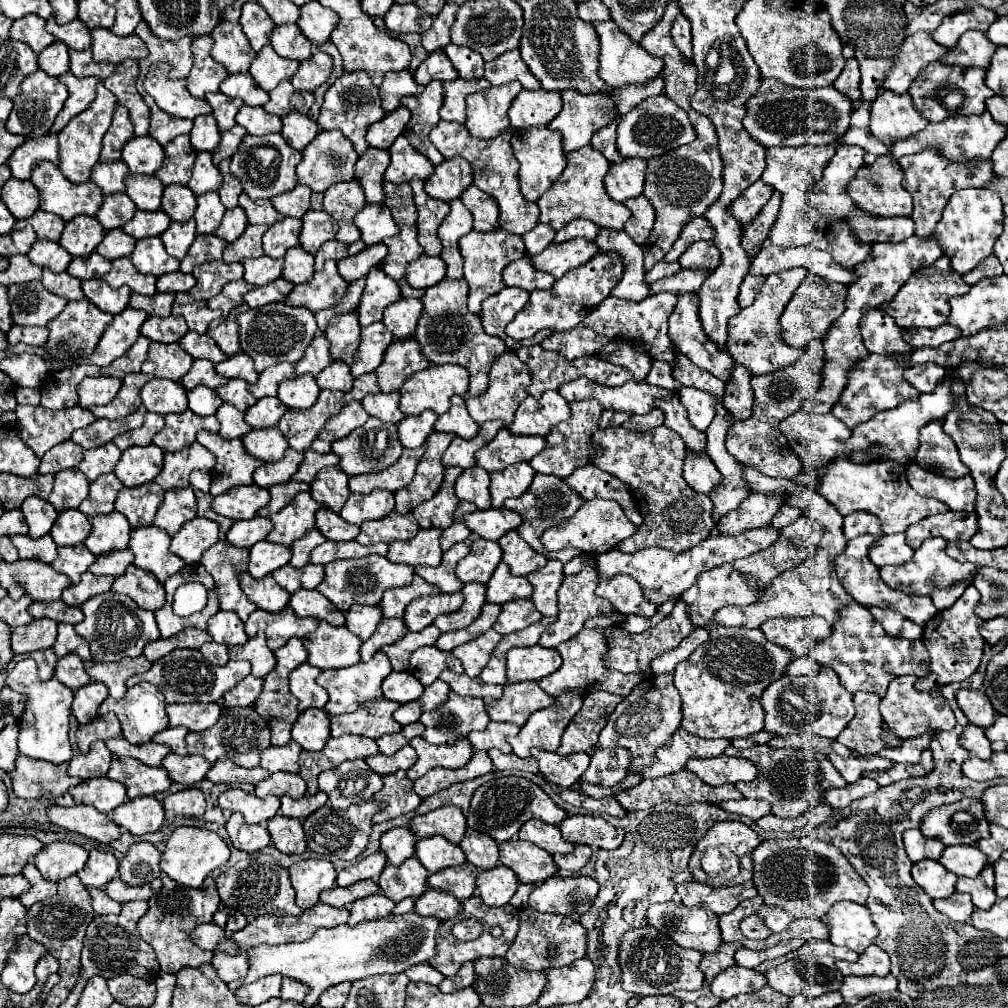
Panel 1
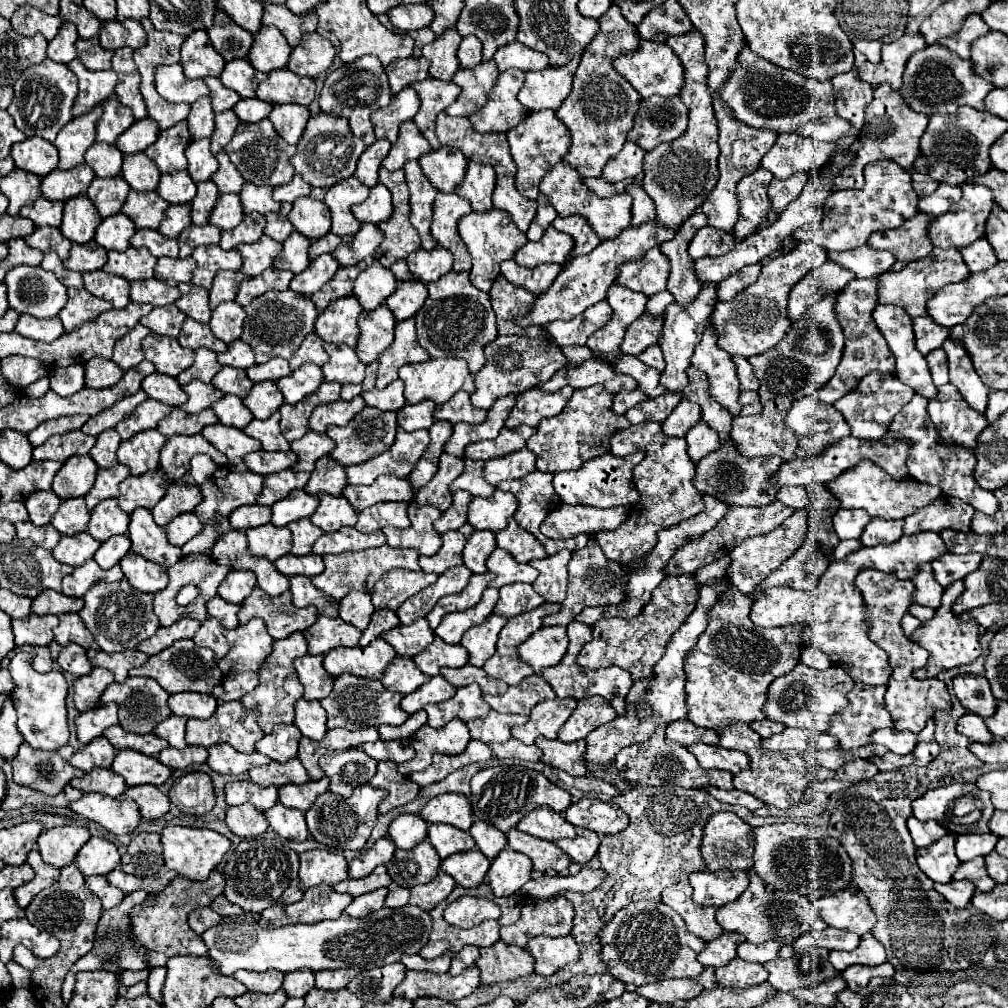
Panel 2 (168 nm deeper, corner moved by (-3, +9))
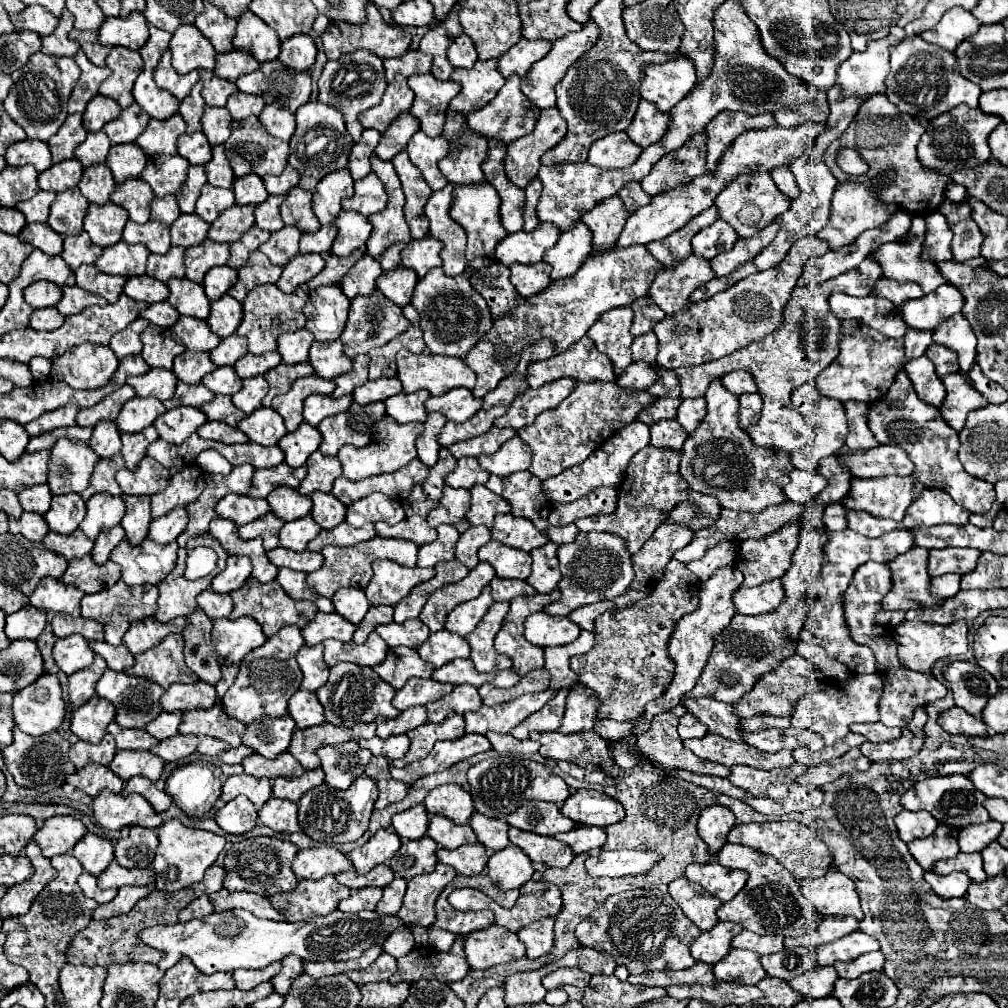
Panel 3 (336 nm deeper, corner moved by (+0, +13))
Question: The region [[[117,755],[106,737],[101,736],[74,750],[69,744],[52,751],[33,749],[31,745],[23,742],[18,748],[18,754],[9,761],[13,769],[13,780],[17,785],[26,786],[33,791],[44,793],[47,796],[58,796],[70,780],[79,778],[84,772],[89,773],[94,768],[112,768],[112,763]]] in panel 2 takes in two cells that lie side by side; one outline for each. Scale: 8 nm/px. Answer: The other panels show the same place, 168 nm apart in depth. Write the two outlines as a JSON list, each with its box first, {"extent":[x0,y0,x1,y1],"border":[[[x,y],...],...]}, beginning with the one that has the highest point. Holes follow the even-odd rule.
[{"extent":[68,736,117,773],"border":[[[101,736],[83,745],[78,751],[75,750],[68,758],[68,763],[74,768],[89,773],[94,768],[112,768],[116,755],[117,749],[114,749],[106,737]]]},{"extent":[9,742,84,796],"border":[[[23,742],[18,748],[18,754],[9,761],[14,783],[47,796],[58,796],[70,780],[84,775],[81,769],[68,763],[68,758],[74,751],[69,744],[52,751],[44,751],[33,749]]]}]

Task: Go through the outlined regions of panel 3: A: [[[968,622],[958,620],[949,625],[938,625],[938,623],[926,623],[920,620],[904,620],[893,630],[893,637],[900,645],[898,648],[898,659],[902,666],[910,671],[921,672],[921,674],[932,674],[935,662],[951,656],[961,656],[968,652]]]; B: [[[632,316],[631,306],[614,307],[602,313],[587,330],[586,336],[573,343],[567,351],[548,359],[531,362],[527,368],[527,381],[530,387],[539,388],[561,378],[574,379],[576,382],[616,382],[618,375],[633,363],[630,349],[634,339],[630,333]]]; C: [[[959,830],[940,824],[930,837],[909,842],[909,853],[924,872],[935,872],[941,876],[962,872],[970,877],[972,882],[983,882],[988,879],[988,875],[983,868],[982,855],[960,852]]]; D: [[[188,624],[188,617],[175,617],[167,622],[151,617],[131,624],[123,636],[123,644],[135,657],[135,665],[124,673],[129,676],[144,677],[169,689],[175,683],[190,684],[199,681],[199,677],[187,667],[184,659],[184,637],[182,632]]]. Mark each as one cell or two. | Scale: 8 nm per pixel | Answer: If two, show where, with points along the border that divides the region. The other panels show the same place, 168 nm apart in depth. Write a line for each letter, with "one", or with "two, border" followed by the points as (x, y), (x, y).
A: one
B: two, border (586, 335), (594, 346), (609, 359), (613, 369), (618, 374)
C: two, border (959, 851), (952, 858), (938, 861), (932, 867), (933, 871)
D: two, border (181, 634), (167, 634), (157, 644), (134, 656)

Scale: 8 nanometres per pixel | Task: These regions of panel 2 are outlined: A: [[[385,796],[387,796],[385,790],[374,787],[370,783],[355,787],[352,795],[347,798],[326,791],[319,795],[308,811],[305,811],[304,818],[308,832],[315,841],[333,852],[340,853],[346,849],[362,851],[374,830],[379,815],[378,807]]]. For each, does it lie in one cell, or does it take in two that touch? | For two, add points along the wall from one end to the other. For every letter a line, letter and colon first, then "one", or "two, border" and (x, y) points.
A: one

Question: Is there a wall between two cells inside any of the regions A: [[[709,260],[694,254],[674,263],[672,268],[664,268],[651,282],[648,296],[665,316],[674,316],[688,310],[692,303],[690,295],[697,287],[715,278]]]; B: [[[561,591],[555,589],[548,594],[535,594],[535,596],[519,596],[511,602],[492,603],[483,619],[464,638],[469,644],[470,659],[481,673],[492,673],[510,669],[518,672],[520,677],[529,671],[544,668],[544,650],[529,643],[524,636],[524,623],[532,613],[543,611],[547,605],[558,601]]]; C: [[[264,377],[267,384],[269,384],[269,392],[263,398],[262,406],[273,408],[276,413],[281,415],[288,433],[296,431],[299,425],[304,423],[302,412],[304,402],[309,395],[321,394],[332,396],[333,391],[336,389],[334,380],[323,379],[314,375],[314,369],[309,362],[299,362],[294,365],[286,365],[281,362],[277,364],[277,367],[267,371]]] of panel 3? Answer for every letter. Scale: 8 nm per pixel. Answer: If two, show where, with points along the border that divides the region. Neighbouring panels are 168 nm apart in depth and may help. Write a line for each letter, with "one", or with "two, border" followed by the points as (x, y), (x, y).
A: one
B: two, border (510, 602), (508, 611), (493, 639), (494, 649), (510, 658), (510, 668)
C: two, border (313, 375), (298, 378), (284, 393), (279, 394), (272, 400), (272, 407)

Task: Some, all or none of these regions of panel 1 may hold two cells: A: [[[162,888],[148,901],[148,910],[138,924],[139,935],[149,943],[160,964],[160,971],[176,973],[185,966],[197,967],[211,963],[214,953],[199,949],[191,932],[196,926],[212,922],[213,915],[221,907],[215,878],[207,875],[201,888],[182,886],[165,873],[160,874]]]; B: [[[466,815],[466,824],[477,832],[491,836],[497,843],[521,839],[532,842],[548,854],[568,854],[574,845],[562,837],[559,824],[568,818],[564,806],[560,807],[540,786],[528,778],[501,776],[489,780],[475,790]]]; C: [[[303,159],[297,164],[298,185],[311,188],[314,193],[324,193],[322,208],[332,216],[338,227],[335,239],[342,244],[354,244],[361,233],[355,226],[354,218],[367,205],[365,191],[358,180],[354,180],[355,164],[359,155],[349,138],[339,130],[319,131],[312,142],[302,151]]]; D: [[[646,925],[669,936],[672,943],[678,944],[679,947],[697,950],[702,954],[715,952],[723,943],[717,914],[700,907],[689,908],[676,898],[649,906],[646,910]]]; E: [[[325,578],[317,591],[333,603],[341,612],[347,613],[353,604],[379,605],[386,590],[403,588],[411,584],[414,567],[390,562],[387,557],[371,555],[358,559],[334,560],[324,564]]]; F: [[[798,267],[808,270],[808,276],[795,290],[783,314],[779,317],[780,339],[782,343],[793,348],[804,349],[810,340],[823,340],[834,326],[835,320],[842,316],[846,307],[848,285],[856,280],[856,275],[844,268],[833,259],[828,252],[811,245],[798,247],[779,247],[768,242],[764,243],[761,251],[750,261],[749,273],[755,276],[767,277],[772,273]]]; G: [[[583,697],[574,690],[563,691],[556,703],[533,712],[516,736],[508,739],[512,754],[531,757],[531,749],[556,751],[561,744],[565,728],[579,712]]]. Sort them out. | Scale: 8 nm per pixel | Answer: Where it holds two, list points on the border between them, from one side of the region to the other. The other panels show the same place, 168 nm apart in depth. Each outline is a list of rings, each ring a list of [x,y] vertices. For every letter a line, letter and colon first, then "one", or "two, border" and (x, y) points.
A: one
B: two, border (558, 825), (532, 817), (518, 830), (518, 838)
C: two, border (353, 179), (333, 183), (324, 193)
D: one
E: one
F: two, border (808, 273), (815, 273), (831, 281), (847, 285)
G: one

